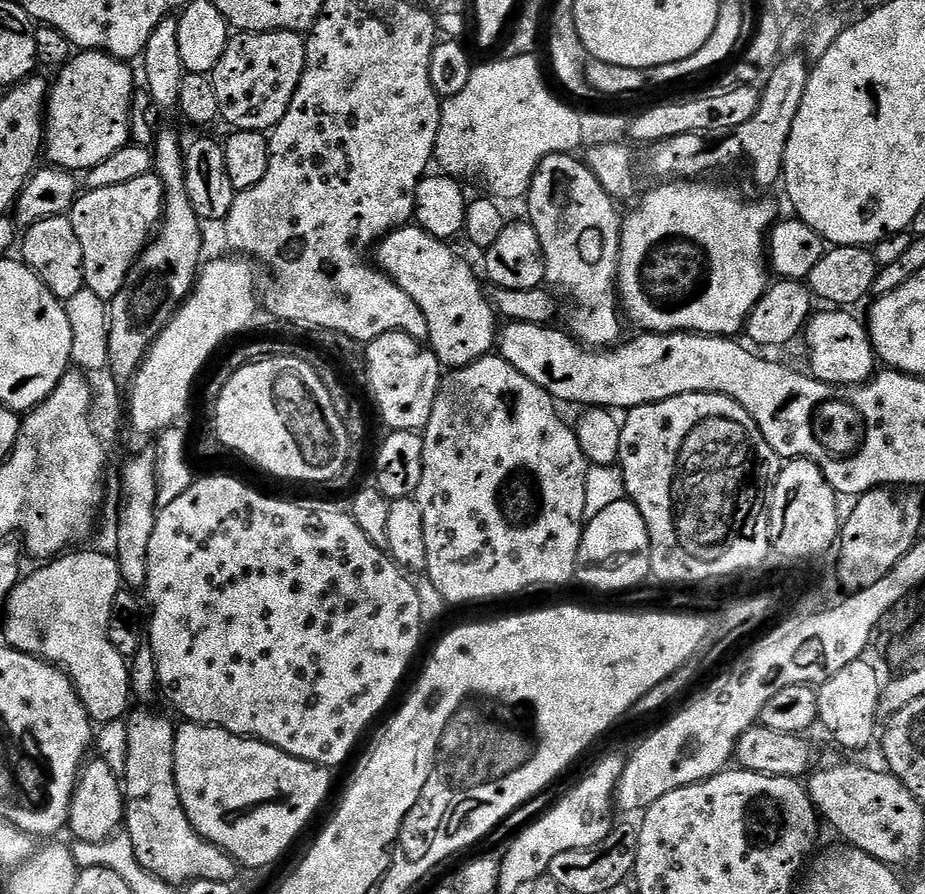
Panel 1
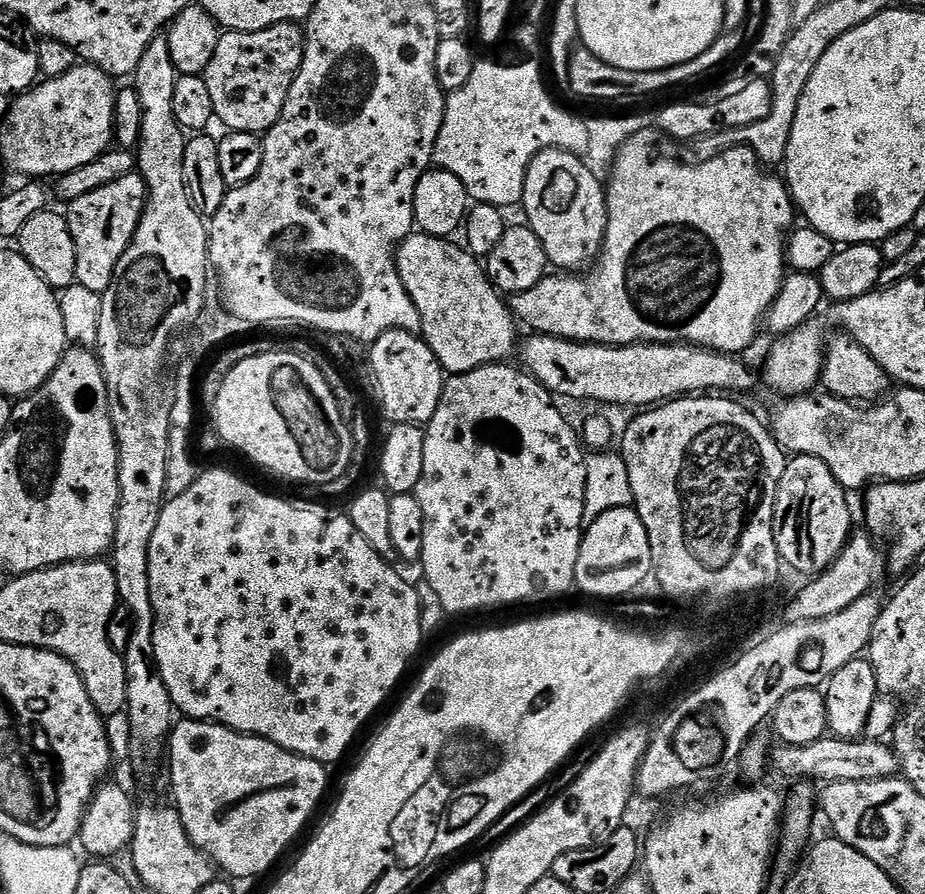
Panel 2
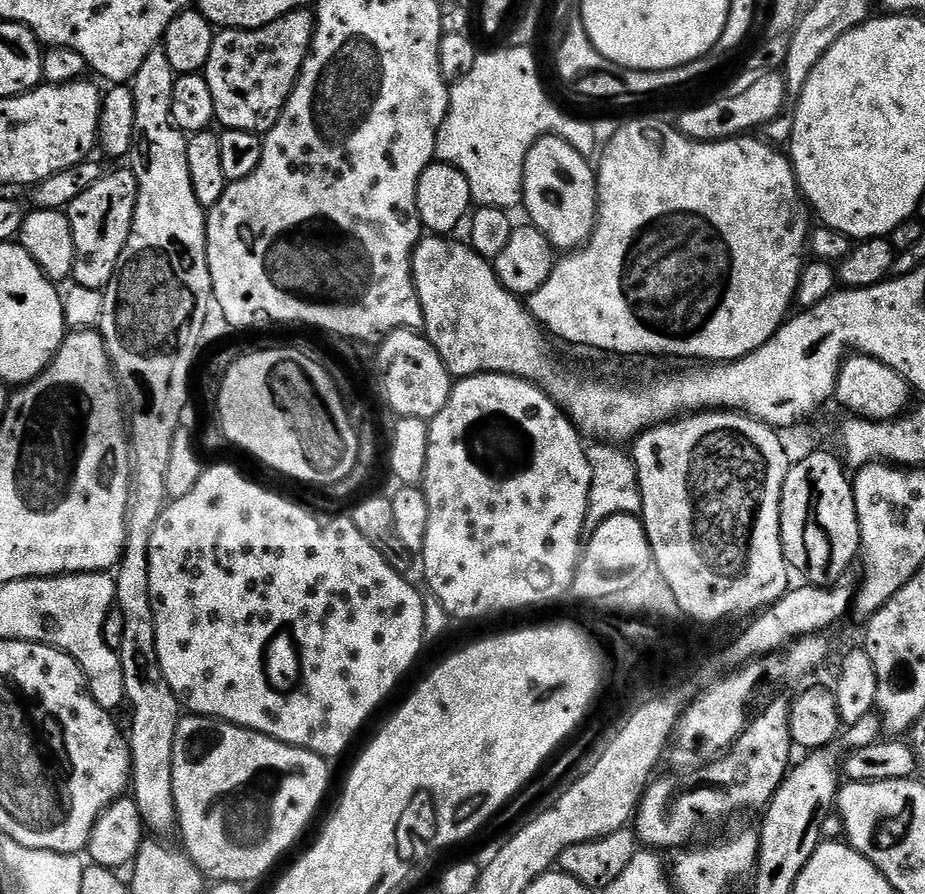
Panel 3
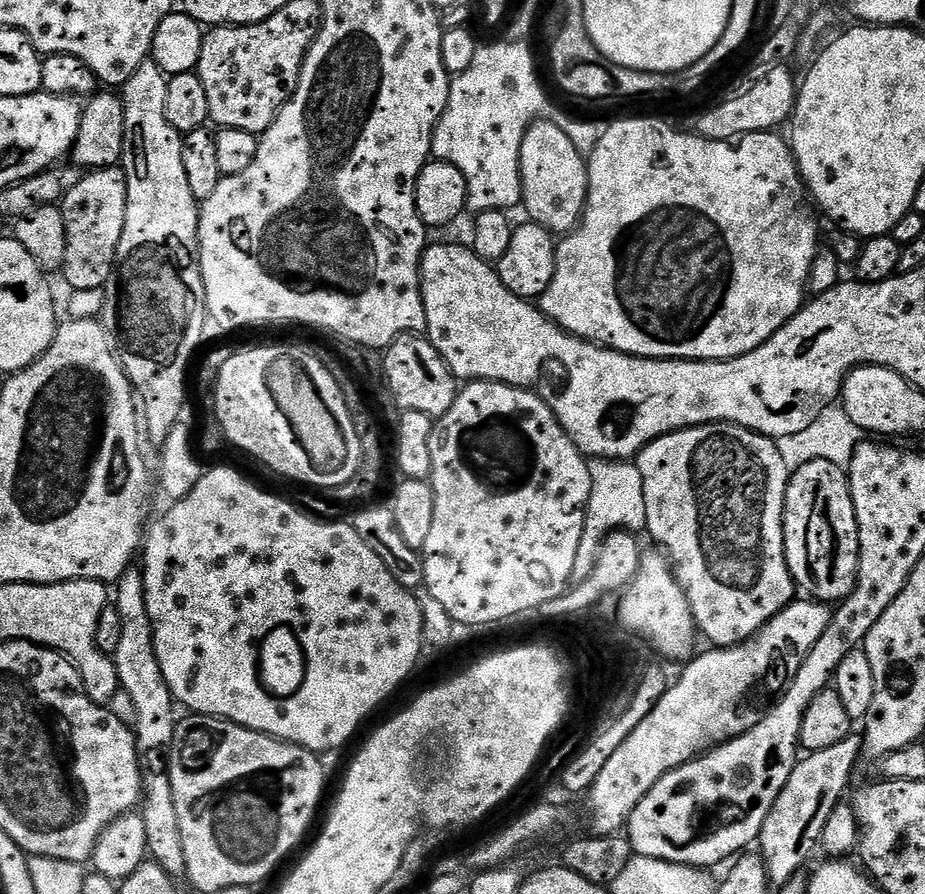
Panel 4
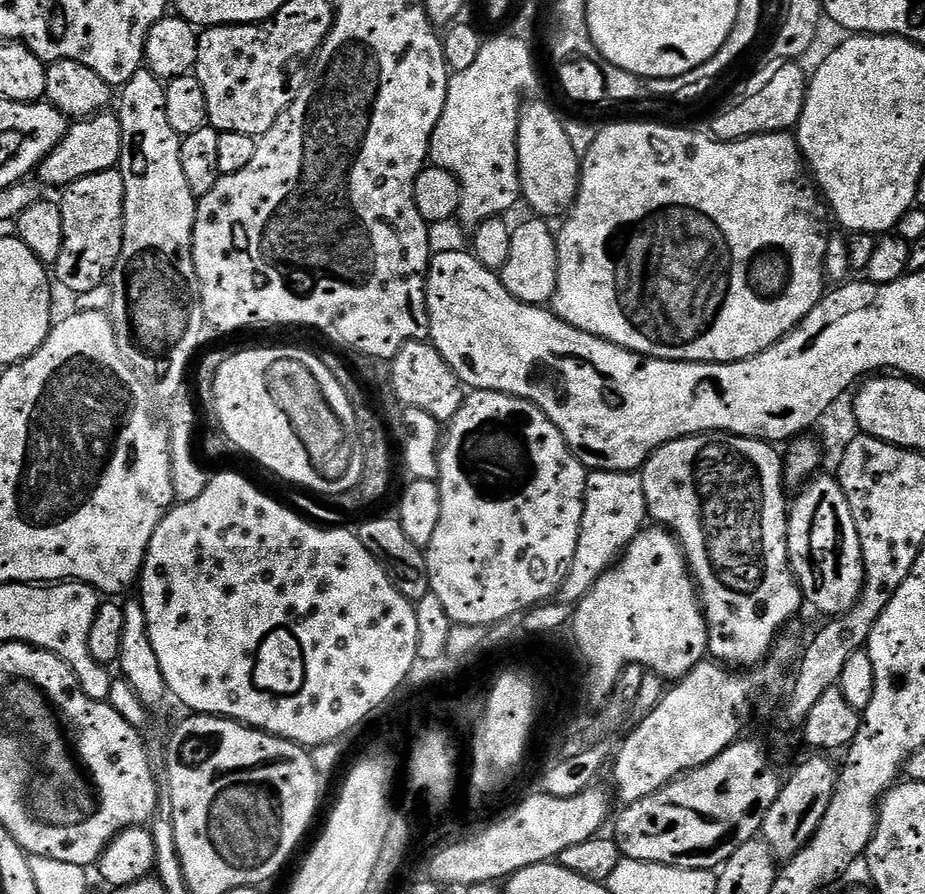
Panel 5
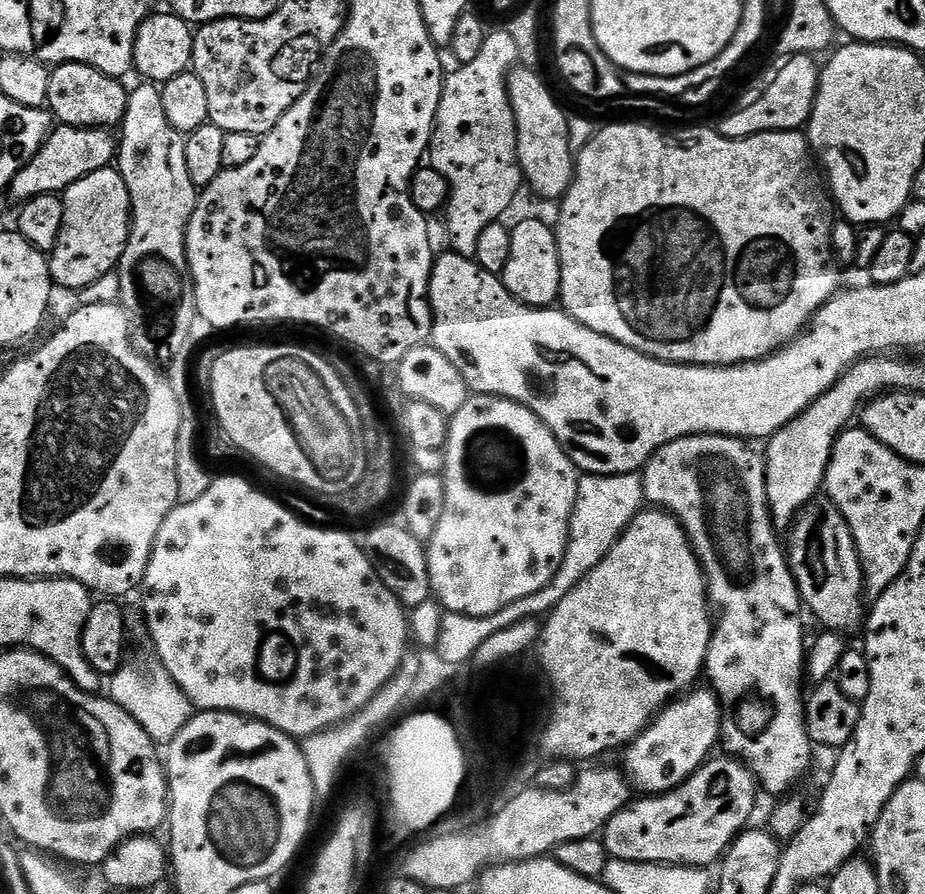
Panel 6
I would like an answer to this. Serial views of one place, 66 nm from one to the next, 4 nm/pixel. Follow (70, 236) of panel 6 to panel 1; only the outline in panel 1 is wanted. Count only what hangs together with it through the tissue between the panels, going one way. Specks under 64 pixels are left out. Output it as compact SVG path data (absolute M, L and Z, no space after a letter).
M155 174L134 178L134 182L122 182L122 186L106 186L106 190L77 195L70 219L82 245L84 287L94 290L105 302L111 302L128 281L136 257L148 247L163 210L164 185Z

